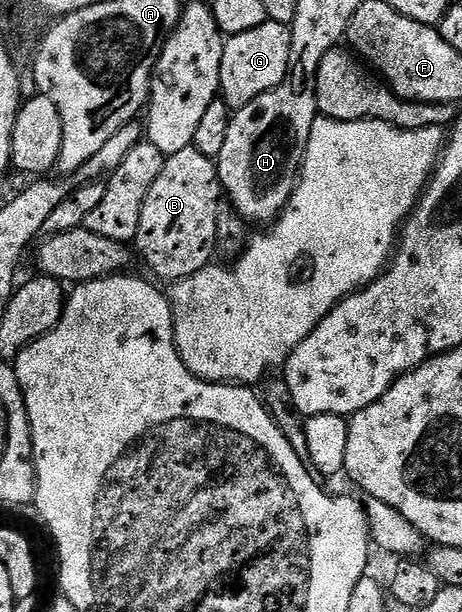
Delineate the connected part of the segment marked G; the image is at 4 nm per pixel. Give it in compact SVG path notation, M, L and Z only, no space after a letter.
M267 20L255 27L255 31L243 31L243 35L228 38L223 47L220 96L230 110L243 108L247 103L251 103L251 99L284 83L289 73L290 59L291 29L288 25Z

